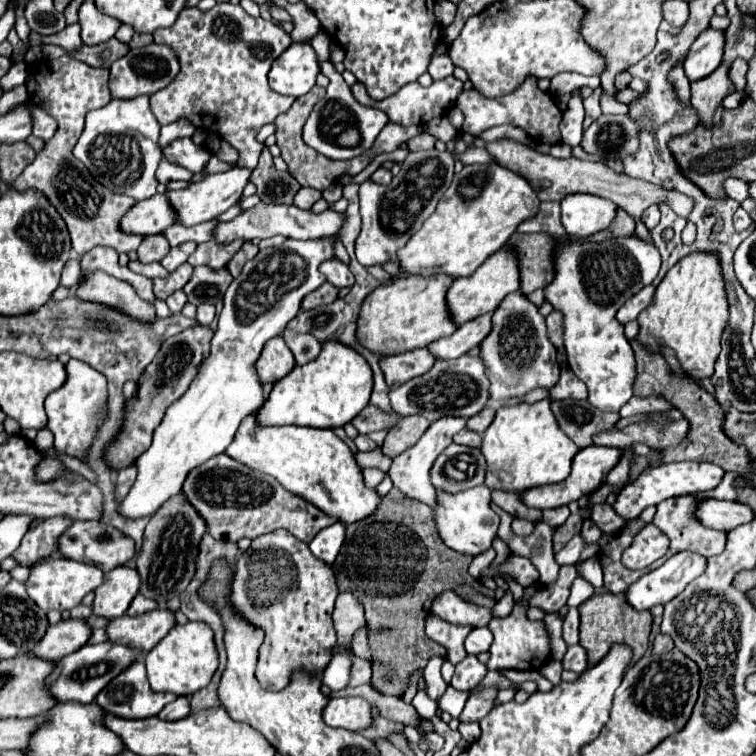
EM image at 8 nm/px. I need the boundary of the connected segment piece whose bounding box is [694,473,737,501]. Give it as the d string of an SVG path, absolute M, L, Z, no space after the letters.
M725 473L723 480L718 485L718 487L705 493L694 494L694 497L697 500L709 497L715 499L736 501L737 493L732 486L733 479L736 477L736 475L736 473Z

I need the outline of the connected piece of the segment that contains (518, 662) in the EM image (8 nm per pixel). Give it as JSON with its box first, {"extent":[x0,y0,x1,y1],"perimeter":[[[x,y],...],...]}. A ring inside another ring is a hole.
{"extent":[487,585,551,671],"perimeter":[[[535,585],[527,587],[523,597],[515,601],[513,611],[507,617],[495,617],[489,621],[489,631],[493,633],[493,643],[491,643],[491,659],[487,663],[489,671],[503,671],[503,669],[519,669],[519,671],[539,671],[551,657],[551,639],[545,629],[543,621],[531,621],[527,619],[527,609],[529,609],[529,595],[537,591]]]}

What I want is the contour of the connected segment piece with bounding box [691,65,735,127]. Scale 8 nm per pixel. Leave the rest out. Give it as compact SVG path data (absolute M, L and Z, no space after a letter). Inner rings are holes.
M721 65L717 71L709 75L709 79L701 79L691 83L691 105L697 111L701 127L713 127L713 115L721 101L731 95L733 83L727 77L727 67Z

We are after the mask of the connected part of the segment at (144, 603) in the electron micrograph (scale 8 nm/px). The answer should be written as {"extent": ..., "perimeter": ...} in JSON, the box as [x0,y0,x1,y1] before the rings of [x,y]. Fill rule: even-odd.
{"extent":[127,593,159,615],"perimeter":[[[139,593],[139,595],[133,599],[127,615],[143,615],[143,613],[149,613],[149,611],[153,611],[153,609],[159,609],[159,605],[153,603],[153,599],[147,599],[147,597],[143,597],[143,595]]]}

